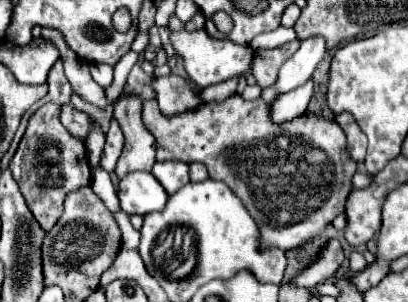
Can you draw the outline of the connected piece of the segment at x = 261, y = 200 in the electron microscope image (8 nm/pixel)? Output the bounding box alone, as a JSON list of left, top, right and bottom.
[142,94,358,250]

